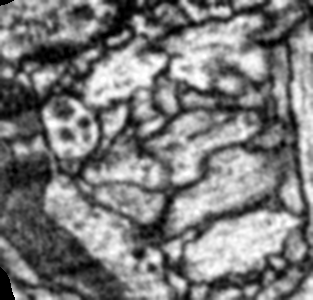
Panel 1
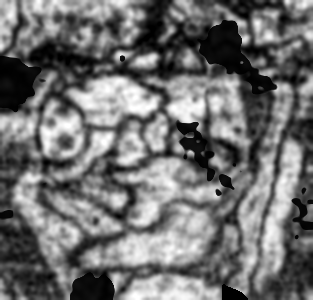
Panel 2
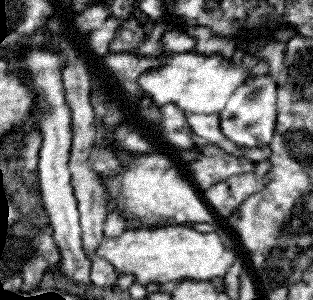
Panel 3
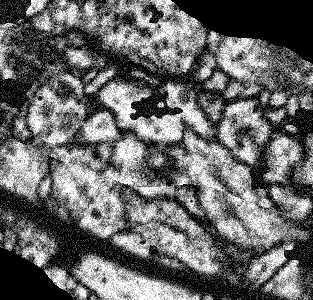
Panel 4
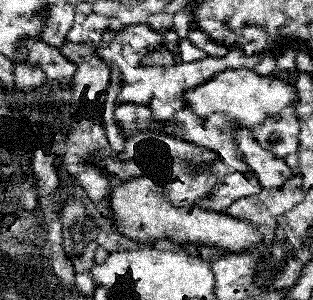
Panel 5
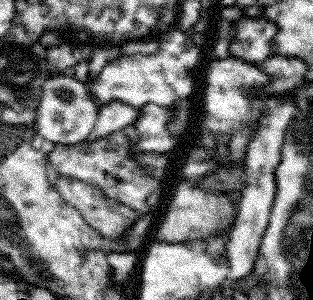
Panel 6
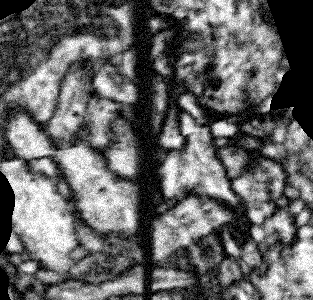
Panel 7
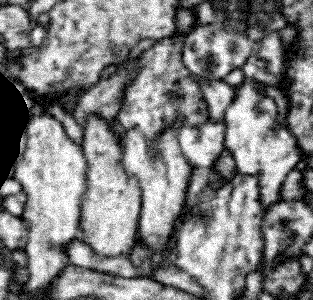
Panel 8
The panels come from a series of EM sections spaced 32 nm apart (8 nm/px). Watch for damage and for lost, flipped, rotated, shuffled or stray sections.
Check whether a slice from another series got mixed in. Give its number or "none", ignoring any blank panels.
none

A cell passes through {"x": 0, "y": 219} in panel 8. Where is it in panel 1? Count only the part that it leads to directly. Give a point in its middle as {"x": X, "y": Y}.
{"x": 312, "y": 166}

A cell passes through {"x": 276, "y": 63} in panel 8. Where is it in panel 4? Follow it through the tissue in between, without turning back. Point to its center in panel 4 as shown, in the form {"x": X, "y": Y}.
{"x": 83, "y": 59}

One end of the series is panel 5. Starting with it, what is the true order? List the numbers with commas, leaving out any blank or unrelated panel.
5, 7, 2, 3, 1, 6, 4, 8

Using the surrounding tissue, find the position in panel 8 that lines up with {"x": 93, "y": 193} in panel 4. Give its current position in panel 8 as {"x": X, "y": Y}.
{"x": 162, "y": 89}

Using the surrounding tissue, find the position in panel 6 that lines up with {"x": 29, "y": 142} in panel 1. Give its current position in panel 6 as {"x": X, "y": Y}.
{"x": 20, "y": 110}

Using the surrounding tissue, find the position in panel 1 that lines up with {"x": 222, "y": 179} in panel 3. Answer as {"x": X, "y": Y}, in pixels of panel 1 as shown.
{"x": 124, "y": 183}

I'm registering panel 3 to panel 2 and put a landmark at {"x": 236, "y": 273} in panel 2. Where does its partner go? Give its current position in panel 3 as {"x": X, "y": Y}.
{"x": 104, "y": 259}

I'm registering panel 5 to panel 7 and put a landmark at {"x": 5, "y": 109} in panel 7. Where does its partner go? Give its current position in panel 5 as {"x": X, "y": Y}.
{"x": 251, "y": 243}

